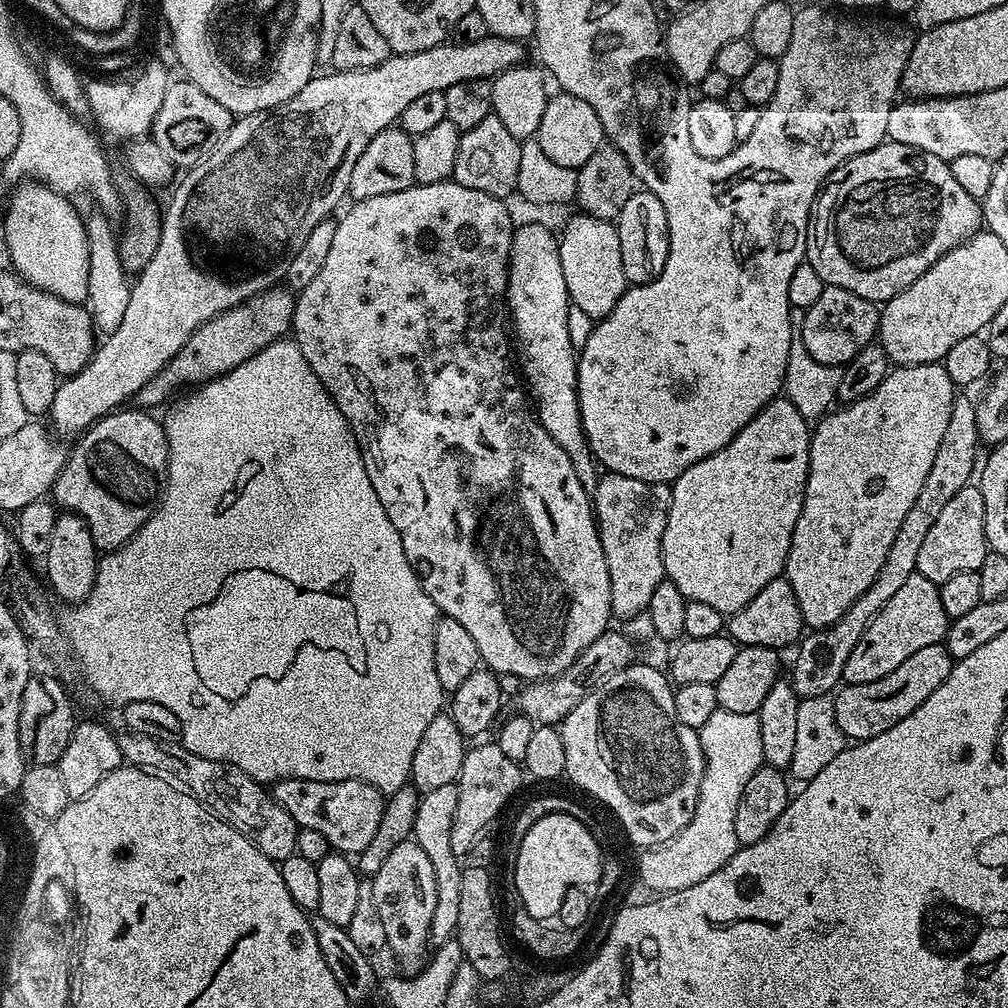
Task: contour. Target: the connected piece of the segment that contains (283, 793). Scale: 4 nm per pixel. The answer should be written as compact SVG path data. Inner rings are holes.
M281 778L271 785L273 798L294 818L297 829L316 830L326 838L329 849L341 854L358 854L370 846L382 822L385 793L361 780L314 782Z

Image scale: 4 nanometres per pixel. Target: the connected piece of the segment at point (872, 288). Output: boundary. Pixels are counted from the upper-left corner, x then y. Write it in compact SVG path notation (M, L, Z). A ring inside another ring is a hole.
M888 140L874 146L874 150L850 158L828 175L814 205L806 262L818 270L818 278L822 278L825 285L842 286L842 290L850 290L867 300L883 302L906 290L906 286L926 274L938 258L981 228L981 201L966 194L966 190L954 182L949 161L926 154L926 150Z

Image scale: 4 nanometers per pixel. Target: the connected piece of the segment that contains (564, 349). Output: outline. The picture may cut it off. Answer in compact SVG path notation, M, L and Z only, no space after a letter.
M538 222L519 225L513 231L508 259L508 314L514 344L518 349L518 368L537 420L546 434L550 434L550 438L566 450L582 486L591 494L596 489L598 465L580 425L576 369L578 352L571 345L567 326L569 307L566 274L562 274L557 235Z

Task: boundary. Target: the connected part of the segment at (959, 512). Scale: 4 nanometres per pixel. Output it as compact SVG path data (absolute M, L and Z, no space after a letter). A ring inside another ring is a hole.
M970 482L950 502L938 518L934 518L934 526L926 533L926 539L918 550L916 571L937 584L945 584L951 576L959 572L979 572L986 554L990 551L986 530L984 529L984 515L986 506L979 487Z

